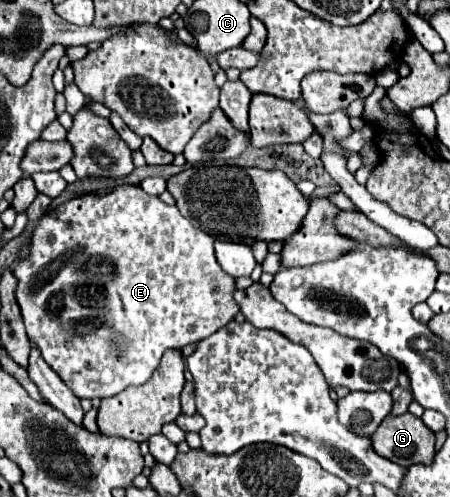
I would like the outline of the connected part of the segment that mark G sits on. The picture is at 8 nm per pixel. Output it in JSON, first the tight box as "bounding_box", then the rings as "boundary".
{"bounding_box":[370,413,434,467],"boundary":[[[412,413],[388,415],[374,437],[370,437],[374,451],[402,467],[414,463],[430,465],[434,459],[434,433]]]}

